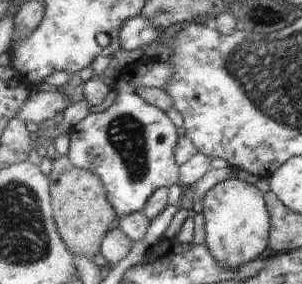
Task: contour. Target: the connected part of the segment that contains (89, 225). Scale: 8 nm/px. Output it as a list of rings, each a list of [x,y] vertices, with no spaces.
[[[62,156],[54,161],[54,168],[49,176],[53,184],[55,219],[58,222],[59,233],[67,242],[71,253],[94,259],[102,254],[107,234],[115,228],[120,228],[122,224],[121,214],[111,204],[106,185],[97,172],[79,168],[69,156]]]

